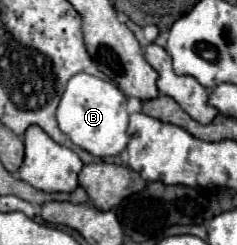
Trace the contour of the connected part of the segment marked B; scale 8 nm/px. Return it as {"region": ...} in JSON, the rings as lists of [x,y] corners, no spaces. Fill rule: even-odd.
{"region":[[[76,73],[60,99],[56,121],[60,131],[64,131],[72,143],[86,149],[96,157],[120,155],[128,145],[130,137],[126,133],[128,127],[128,111],[126,111],[126,95],[110,81],[98,79],[88,73]]]}

